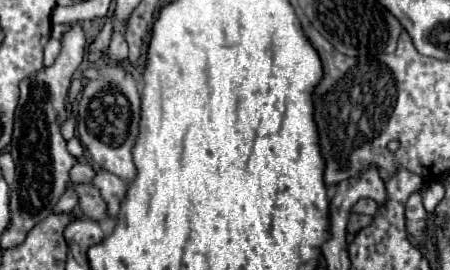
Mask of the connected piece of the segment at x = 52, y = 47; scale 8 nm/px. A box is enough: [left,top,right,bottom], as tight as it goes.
[45,38,61,66]

